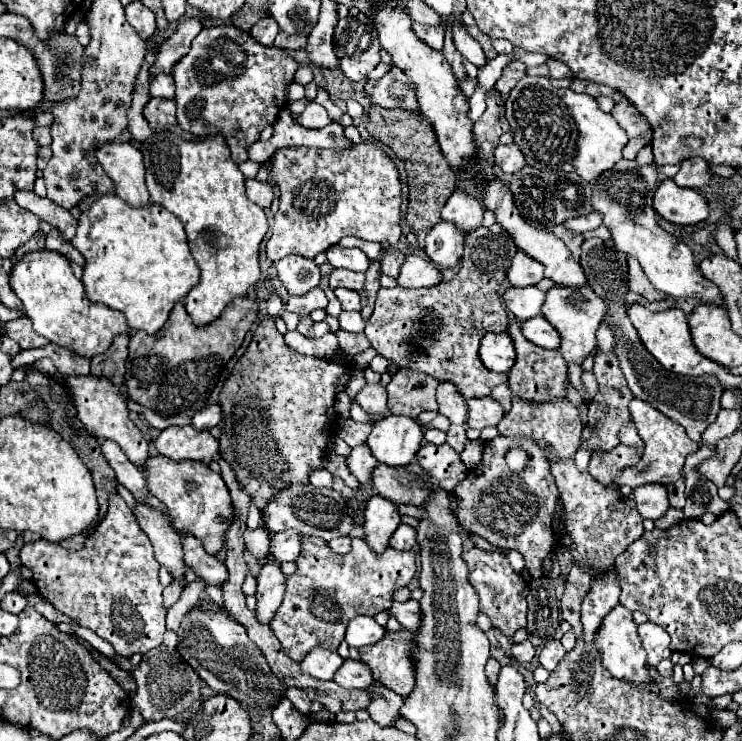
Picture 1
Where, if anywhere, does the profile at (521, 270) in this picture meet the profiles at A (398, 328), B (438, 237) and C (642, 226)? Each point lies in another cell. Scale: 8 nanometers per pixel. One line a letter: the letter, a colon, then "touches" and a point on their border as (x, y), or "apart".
A: touches (510, 263)
B: apart
C: apart

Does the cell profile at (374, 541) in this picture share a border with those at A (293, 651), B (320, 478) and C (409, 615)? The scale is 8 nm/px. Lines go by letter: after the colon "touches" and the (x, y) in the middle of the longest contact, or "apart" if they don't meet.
A: touches (372, 548)
B: apart
C: apart

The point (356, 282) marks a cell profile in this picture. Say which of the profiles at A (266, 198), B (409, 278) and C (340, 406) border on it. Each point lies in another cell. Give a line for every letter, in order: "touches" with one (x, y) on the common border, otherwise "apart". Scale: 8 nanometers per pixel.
A: apart
B: apart
C: apart

